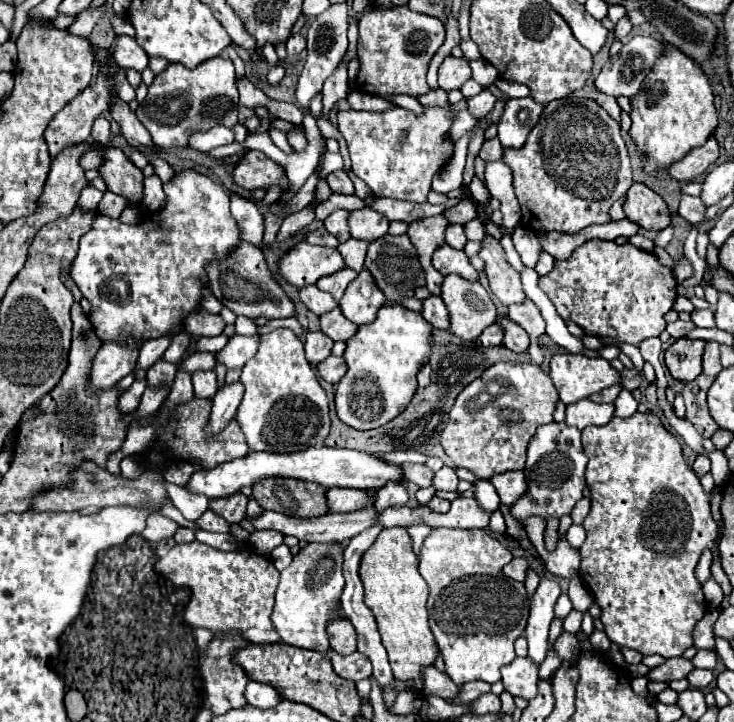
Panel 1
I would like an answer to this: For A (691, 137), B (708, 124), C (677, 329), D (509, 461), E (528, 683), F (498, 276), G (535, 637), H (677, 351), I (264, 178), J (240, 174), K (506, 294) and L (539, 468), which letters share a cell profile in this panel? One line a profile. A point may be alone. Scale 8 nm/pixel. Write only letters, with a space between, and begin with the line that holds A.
A B
C
D
E
F K
G
H
I J
L

